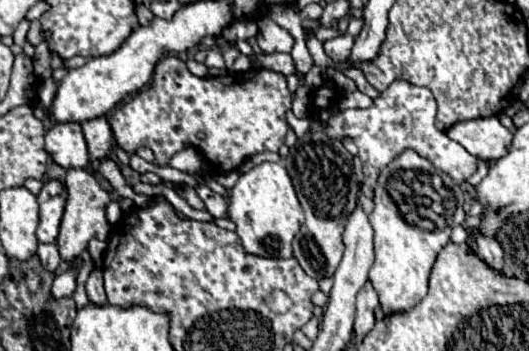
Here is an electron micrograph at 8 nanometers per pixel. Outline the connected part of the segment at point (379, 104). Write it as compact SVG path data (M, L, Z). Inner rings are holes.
M394 81L390 85L390 89L386 91L386 95L374 99L374 105L370 109L344 109L338 111L336 109L336 89L330 83L324 83L322 87L316 89L314 95L314 111L312 115L332 109L332 115L328 119L328 123L310 123L310 131L324 131L328 137L344 141L346 137L354 141L354 145L358 147L358 157L362 161L364 167L364 185L362 185L362 193L372 199L374 197L374 189L376 189L376 179L380 175L380 171L392 161L396 159L402 151L412 149L416 151L420 157L426 157L432 165L436 165L436 169L448 173L458 185L464 183L468 177L472 177L476 173L476 157L472 157L462 145L458 145L456 141L452 141L444 131L438 131L434 125L434 117L436 117L436 99L432 95L430 89L426 87L416 87L410 85L406 81Z

